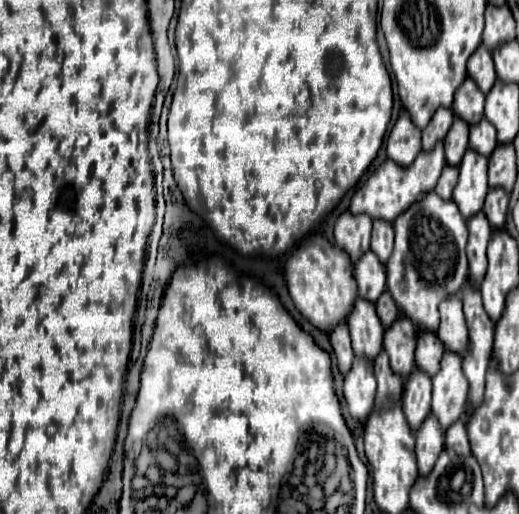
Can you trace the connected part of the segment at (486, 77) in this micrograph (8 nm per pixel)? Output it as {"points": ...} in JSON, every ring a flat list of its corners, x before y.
{"points":[[480,45,468,59,468,77,480,87,484,95,492,89,496,81,496,73,494,73,494,61,486,47]]}

